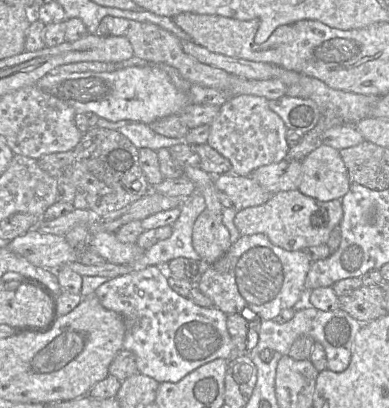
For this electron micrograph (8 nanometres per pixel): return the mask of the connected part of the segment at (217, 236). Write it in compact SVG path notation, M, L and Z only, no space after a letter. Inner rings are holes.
M184 166L183 173L193 181L196 192L204 197L206 203L193 225L192 245L200 258L211 265L222 258L232 245L229 231L222 222L224 207L214 186L215 176L192 166Z

